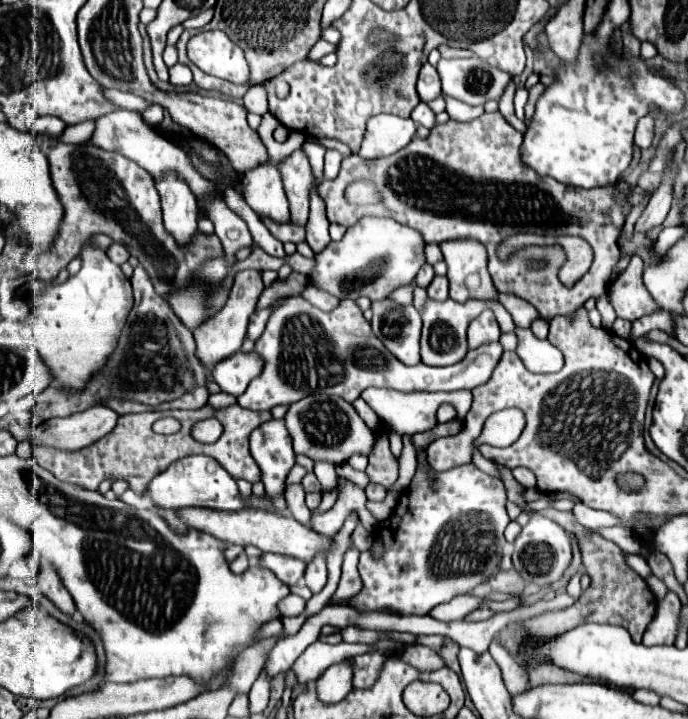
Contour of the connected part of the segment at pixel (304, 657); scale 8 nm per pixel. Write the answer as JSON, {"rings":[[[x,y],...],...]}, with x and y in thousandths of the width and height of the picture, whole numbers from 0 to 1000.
{"rings":[[[455,893],[426,924],[435,946],[443,951],[449,946],[458,946],[464,935],[478,929],[481,924],[490,924],[501,912],[522,912],[539,907],[539,896],[469,896],[469,893]]]}

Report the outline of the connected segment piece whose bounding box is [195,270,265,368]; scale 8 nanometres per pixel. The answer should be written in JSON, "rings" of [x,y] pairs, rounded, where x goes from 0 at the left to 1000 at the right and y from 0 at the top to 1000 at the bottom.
{"rings":[[[353,376],[342,384],[342,395],[336,401],[333,417],[324,426],[324,431],[318,431],[307,445],[301,445],[301,451],[289,451],[289,456],[283,456],[283,476],[286,476],[286,495],[289,501],[295,501],[295,506],[301,512],[307,512],[310,506],[321,503],[324,498],[333,498],[336,492],[350,487],[350,478],[356,473],[359,465],[359,451],[362,451],[362,439],[371,434],[374,417],[382,406],[382,389],[379,389],[379,378],[374,376]]]}

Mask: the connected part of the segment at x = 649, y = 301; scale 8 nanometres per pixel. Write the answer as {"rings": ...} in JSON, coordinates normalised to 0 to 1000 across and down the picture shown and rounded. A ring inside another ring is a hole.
{"rings":[[[920,356],[908,378],[891,389],[888,423],[900,442],[926,445],[943,434],[952,434],[952,417],[935,395],[935,362]]]}

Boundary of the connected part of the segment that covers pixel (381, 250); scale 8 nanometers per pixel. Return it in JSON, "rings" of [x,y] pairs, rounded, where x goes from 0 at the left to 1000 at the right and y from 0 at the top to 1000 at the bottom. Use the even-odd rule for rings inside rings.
{"rings":[[[531,300],[516,309],[493,337],[480,337],[469,350],[458,353],[458,373],[446,384],[446,395],[490,412],[493,417],[517,417],[522,412],[554,417],[603,389],[603,381],[618,367],[618,342],[621,339],[606,320],[568,303]]]}

